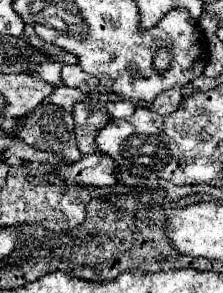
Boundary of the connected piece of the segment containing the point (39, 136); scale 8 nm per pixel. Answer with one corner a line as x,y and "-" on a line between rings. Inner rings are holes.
42,105
32,111
18,137
40,151
56,153
64,163
76,163
82,157
74,139
72,113
56,105

